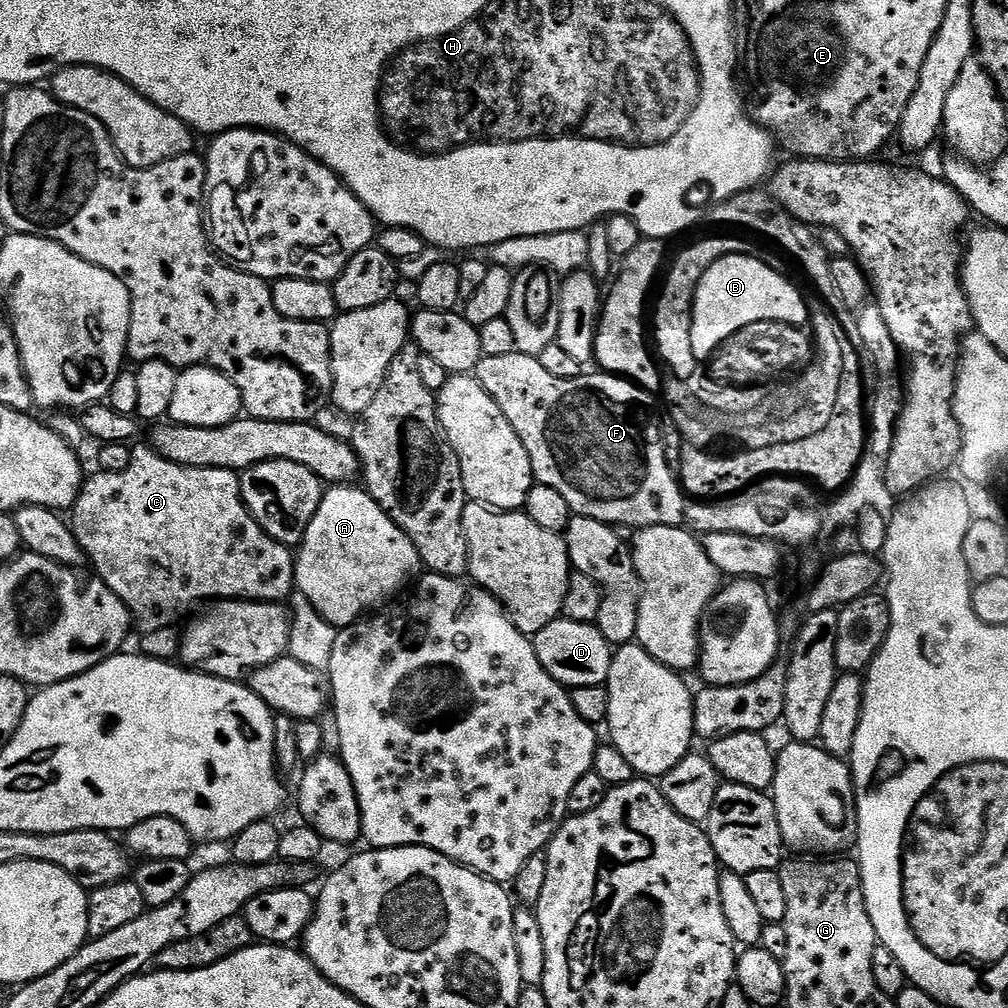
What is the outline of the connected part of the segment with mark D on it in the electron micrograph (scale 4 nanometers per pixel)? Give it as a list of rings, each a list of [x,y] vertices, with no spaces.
[[[561,618],[543,628],[532,640],[532,645],[540,665],[565,688],[607,685],[614,648],[595,624]]]

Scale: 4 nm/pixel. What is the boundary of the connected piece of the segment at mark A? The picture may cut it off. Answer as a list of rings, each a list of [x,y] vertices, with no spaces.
[[[332,486],[325,491],[322,502],[306,530],[304,541],[299,544],[294,556],[296,588],[311,602],[314,610],[318,610],[320,617],[337,630],[355,624],[365,614],[371,613],[380,606],[375,604],[390,599],[422,568],[420,555],[412,539],[384,513],[382,506],[378,506],[376,499],[369,496],[363,487],[352,487],[356,486]]]

